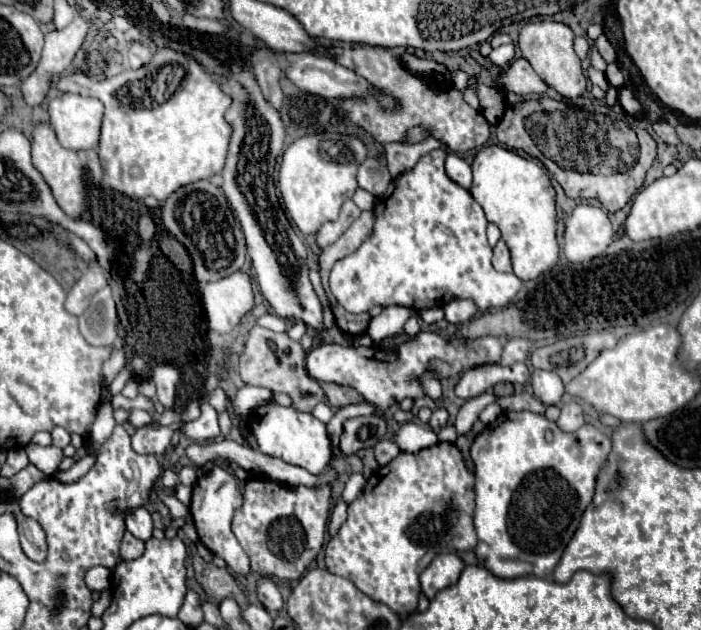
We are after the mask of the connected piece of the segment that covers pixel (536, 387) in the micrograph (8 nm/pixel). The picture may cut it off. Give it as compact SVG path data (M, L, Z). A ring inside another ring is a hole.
M533 369L531 373L531 387L533 395L543 403L543 405L557 405L563 399L563 383L557 373L553 371L541 371Z

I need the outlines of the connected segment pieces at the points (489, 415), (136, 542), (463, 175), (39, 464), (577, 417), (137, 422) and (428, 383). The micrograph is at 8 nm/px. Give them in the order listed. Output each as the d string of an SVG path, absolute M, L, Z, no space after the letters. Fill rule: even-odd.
M491 403L491 405L487 405L485 407L485 411L479 415L479 421L483 421L485 425L489 425L493 419L497 419L497 415L501 413L501 407L499 407L499 403Z
M127 531L123 537L123 543L121 543L121 559L125 559L125 561L137 559L143 555L143 551L145 551L145 543Z
M449 153L447 161L445 161L445 171L447 171L451 181L455 181L459 187L469 191L469 187L471 187L471 167L461 157Z
M29 443L29 445L25 447L25 451L27 451L27 455L29 455L29 461L31 461L39 471L43 471L45 475L55 477L55 475L59 473L59 463L61 463L61 459L63 459L63 451L61 451L59 447L53 447L53 445L49 445L49 447L37 447L37 445Z
M567 401L561 405L561 417L557 419L557 425L563 431L577 431L585 423L585 413L583 407L577 401Z
M131 409L131 417L129 417L129 423L133 427L145 427L153 421L153 417L147 413L147 411L139 411L139 409Z
M423 375L423 387L425 387L425 393L427 397L431 397L433 401L439 401L443 397L441 393L441 383L437 379L433 379L431 375Z

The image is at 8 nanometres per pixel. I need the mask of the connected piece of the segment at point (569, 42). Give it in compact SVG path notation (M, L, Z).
M531 21L519 33L519 47L523 57L551 89L567 99L577 99L583 95L587 77L583 75L581 59L573 51L573 31L567 25L557 21Z

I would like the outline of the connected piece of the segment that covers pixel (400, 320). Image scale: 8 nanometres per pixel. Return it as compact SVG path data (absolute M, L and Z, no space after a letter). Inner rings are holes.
M385 307L377 317L371 319L367 333L375 343L403 333L403 323L411 317L411 309L407 307Z

